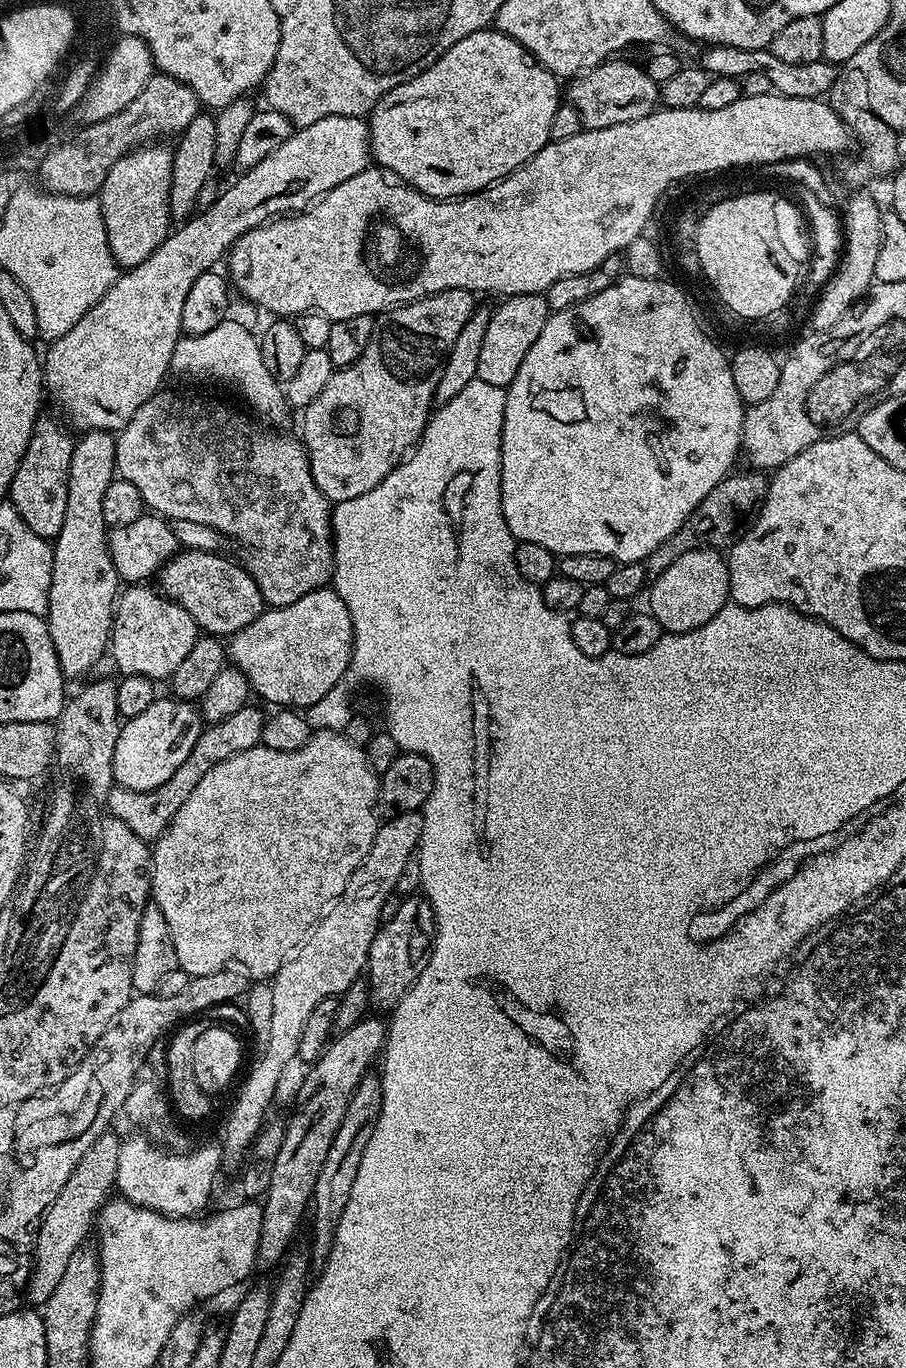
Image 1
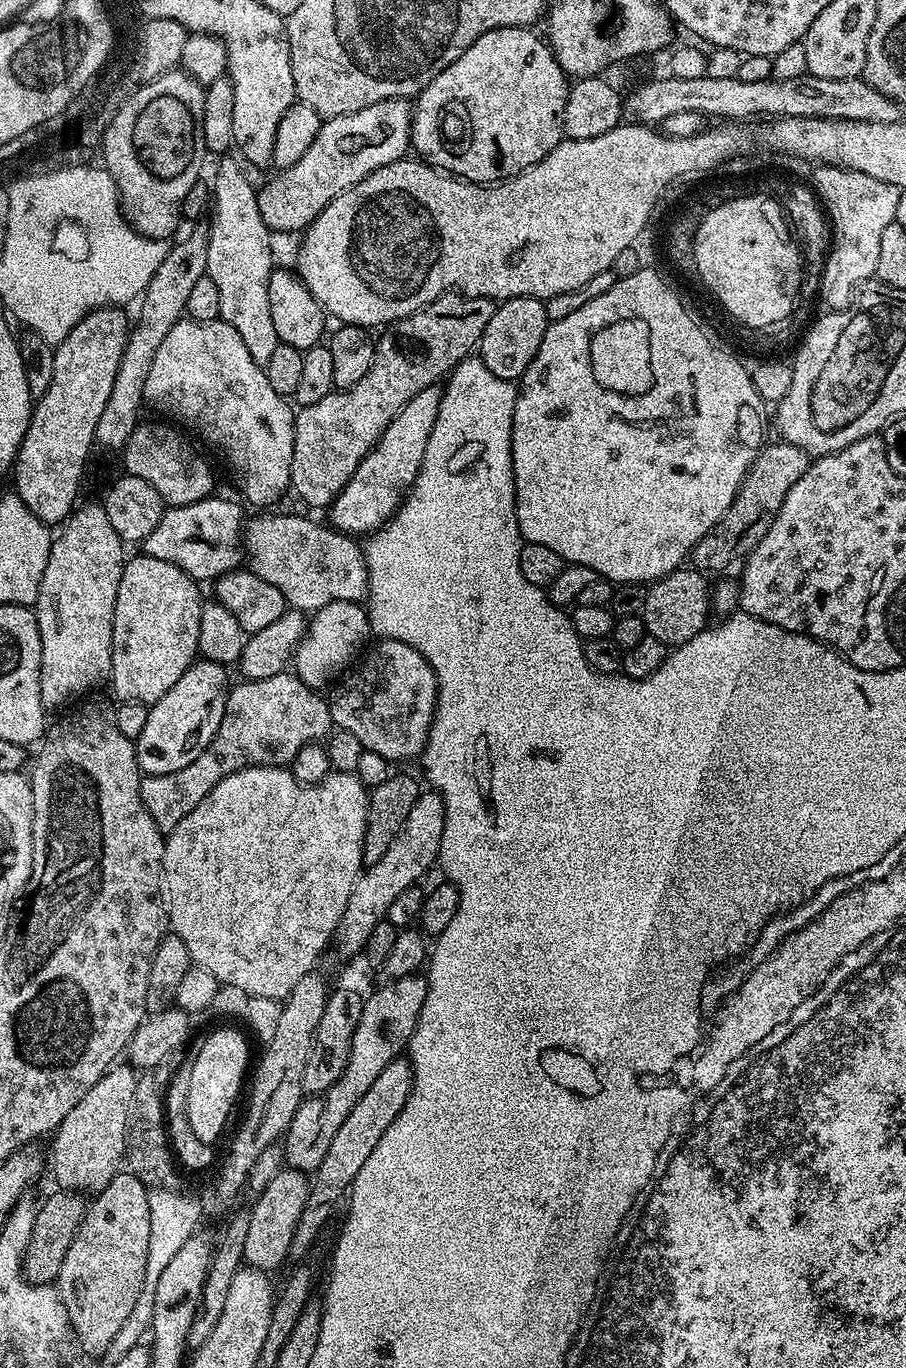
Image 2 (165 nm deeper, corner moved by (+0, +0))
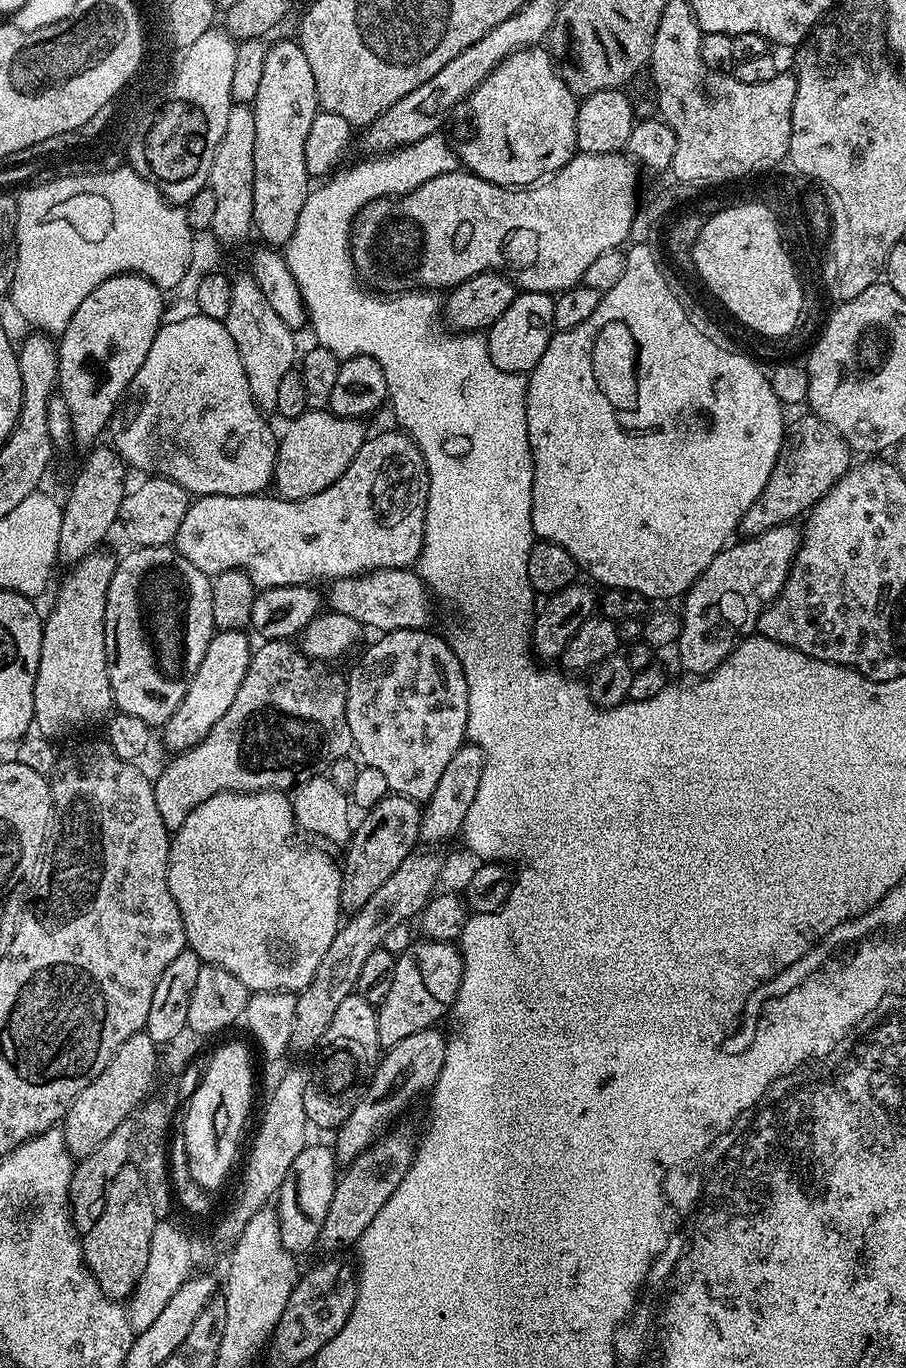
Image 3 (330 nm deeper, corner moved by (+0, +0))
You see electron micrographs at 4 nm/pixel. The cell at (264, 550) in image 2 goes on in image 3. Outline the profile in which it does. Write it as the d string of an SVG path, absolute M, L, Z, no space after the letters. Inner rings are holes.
M380 568L377 572L361 572L358 576L331 581L330 588L332 593L326 596L327 607L338 614L354 618L365 629L377 628L377 633L383 634L429 627L429 597L419 575L408 568Z

